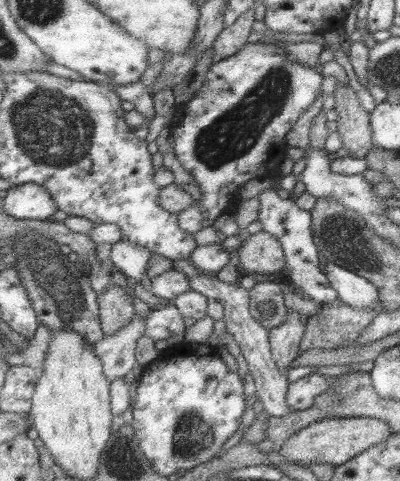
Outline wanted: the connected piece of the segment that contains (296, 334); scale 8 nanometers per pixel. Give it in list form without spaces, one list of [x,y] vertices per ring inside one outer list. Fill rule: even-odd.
[[[289,311],[289,317],[283,325],[271,328],[268,338],[272,358],[278,370],[287,374],[291,364],[300,356],[300,345],[305,333],[306,317]]]

